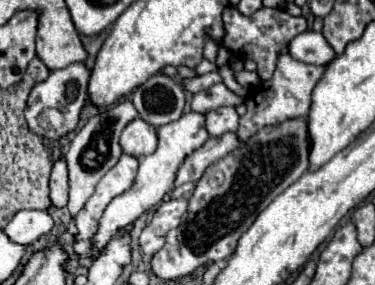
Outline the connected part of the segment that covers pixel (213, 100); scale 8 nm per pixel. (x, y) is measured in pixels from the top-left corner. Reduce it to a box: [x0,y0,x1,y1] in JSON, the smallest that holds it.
[192,84,242,114]

